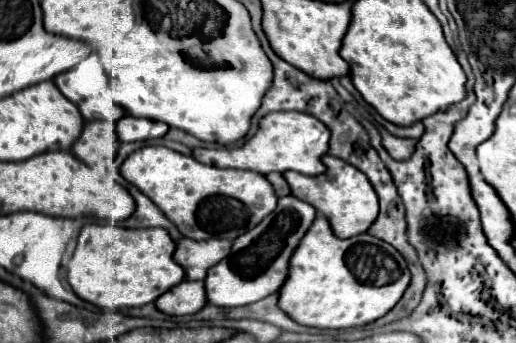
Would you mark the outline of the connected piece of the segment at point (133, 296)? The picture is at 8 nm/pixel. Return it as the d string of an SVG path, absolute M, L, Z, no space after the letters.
M114 223L108 225L84 225L78 235L78 245L68 263L68 283L74 293L98 307L122 309L122 307L142 307L154 303L168 289L184 281L184 269L174 261L176 241L168 235L166 229L124 229Z

